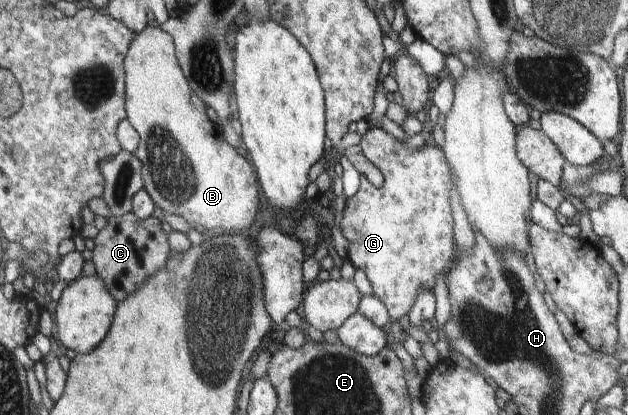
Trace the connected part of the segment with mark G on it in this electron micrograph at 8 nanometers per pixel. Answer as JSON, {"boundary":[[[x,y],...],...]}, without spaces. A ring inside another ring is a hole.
{"boundary":[[[370,127],[369,131],[362,135],[359,143],[365,159],[372,163],[382,173],[383,182],[380,185],[374,186],[365,175],[360,175],[360,187],[355,195],[350,198],[346,198],[345,206],[343,209],[343,218],[340,222],[339,229],[341,234],[349,242],[349,255],[348,260],[355,269],[363,269],[368,281],[373,287],[373,295],[387,308],[389,312],[389,319],[391,323],[397,328],[397,322],[401,320],[411,311],[411,307],[415,305],[415,299],[419,295],[419,291],[423,289],[432,289],[435,285],[435,279],[439,273],[446,275],[450,270],[452,263],[456,259],[456,245],[454,243],[454,231],[453,231],[453,215],[451,211],[451,191],[453,191],[453,181],[450,175],[450,169],[445,161],[445,156],[441,147],[437,145],[428,145],[425,143],[420,149],[411,151],[406,141],[401,139],[395,139],[390,133],[383,131],[381,127]]]}

